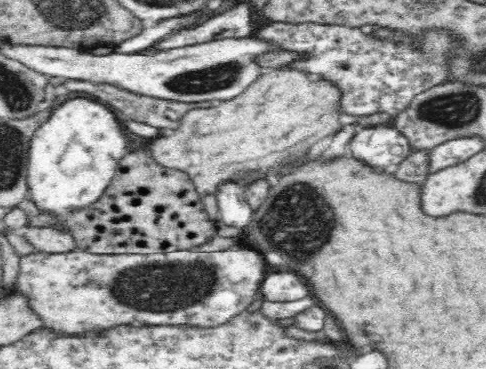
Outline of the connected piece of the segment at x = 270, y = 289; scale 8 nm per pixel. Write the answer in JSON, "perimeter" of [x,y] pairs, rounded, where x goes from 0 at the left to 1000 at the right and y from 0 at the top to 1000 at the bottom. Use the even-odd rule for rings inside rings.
{"perimeter":[[[558,740],[535,772],[533,802],[560,818],[611,816],[632,805],[636,783],[607,740]]]}

